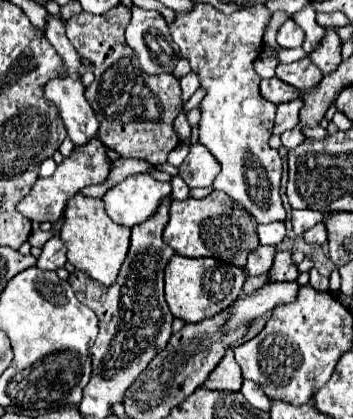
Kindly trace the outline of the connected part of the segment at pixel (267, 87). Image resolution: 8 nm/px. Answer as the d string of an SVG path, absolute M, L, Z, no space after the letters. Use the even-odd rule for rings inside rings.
M270 78L270 80L262 80L260 82L260 94L272 102L272 104L284 104L284 102L290 102L294 98L300 96L298 90L282 84L282 80L278 78Z

